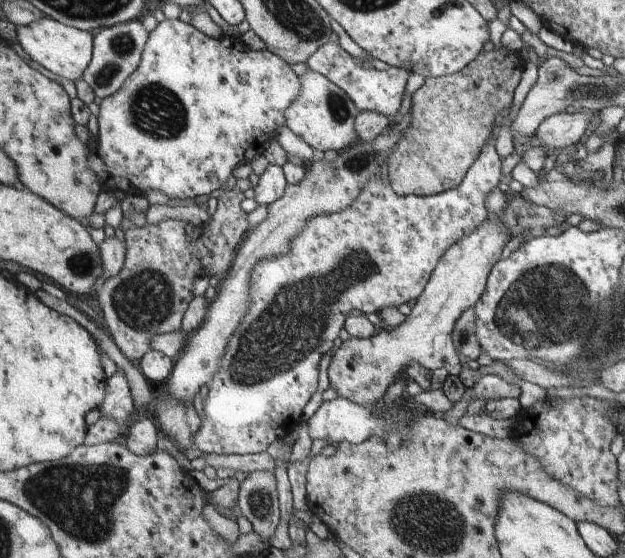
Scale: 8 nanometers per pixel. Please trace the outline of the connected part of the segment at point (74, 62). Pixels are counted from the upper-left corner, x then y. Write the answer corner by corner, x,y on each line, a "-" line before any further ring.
50,17
31,25
16,28
18,44
34,62
44,66
49,72
72,82
80,80
87,72
88,65
91,64
94,56
94,35
88,31
66,26

